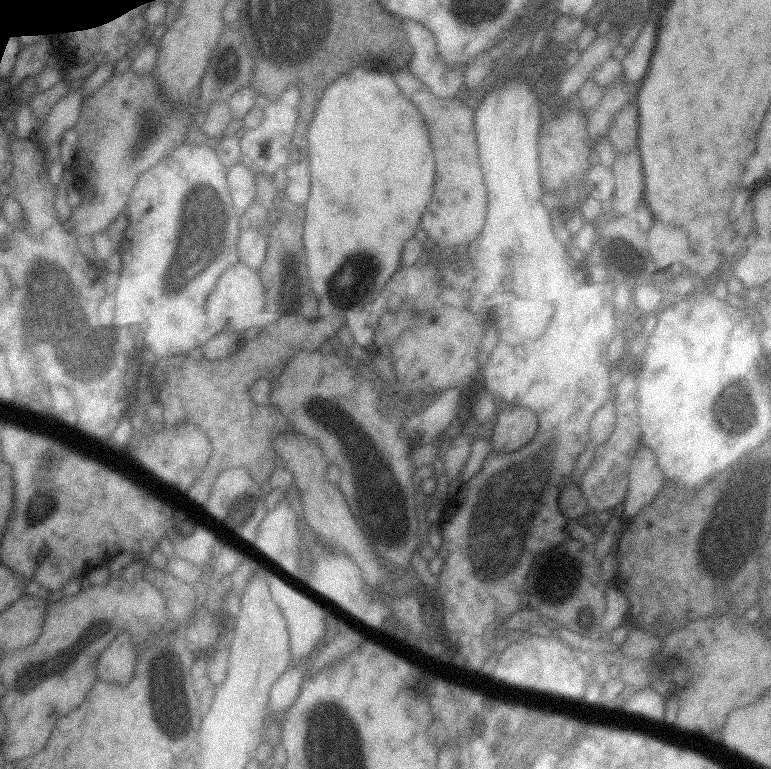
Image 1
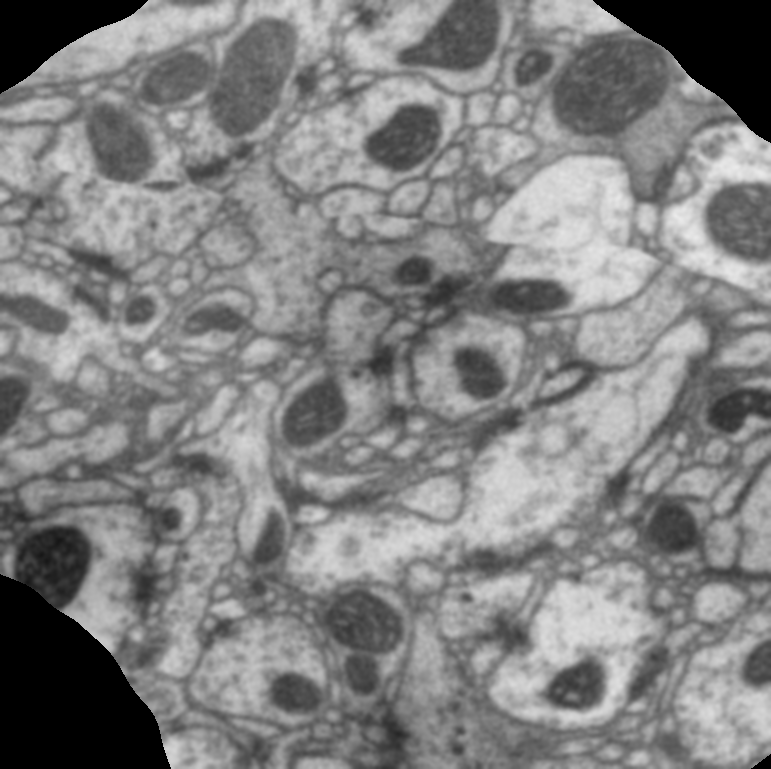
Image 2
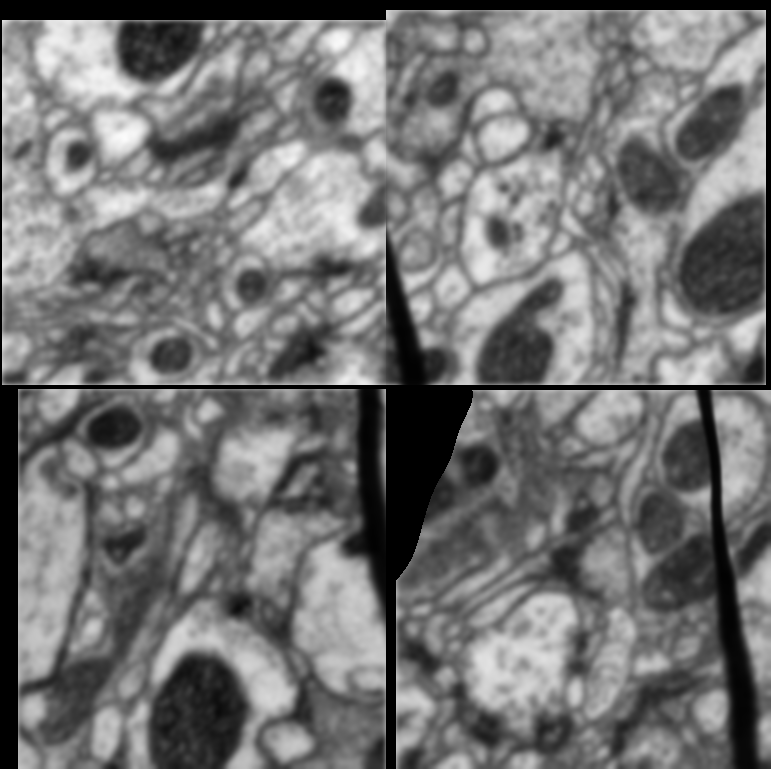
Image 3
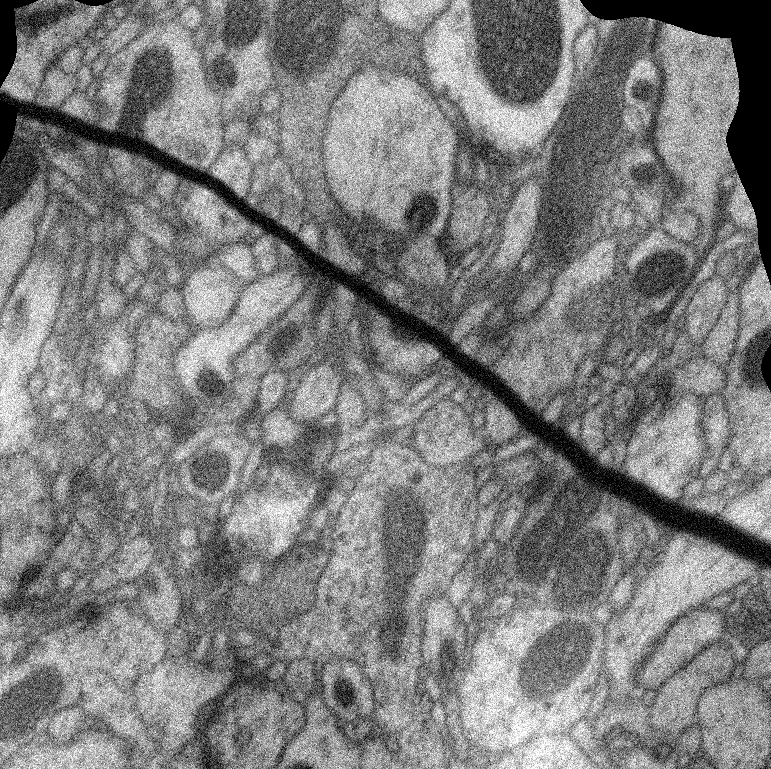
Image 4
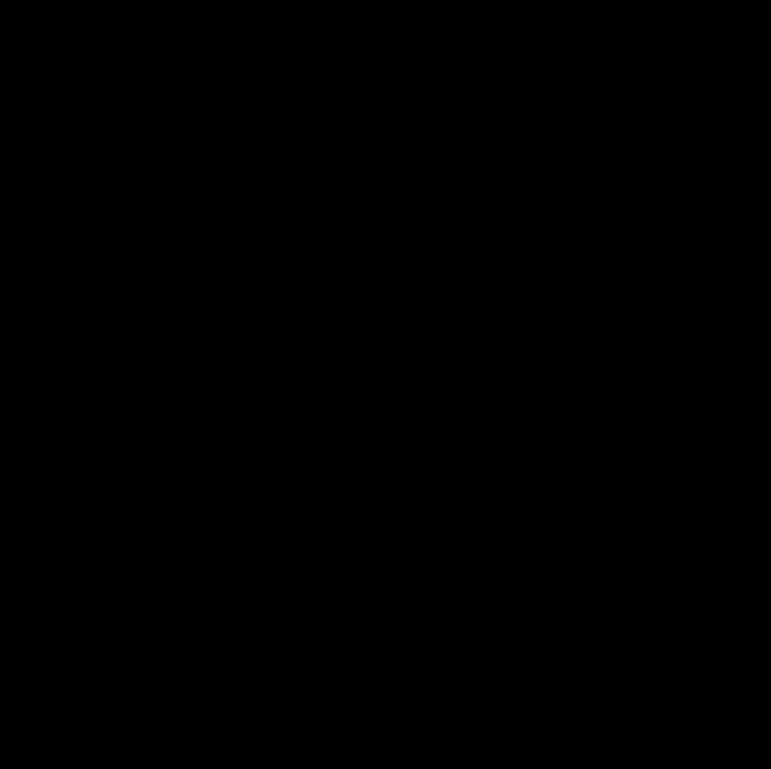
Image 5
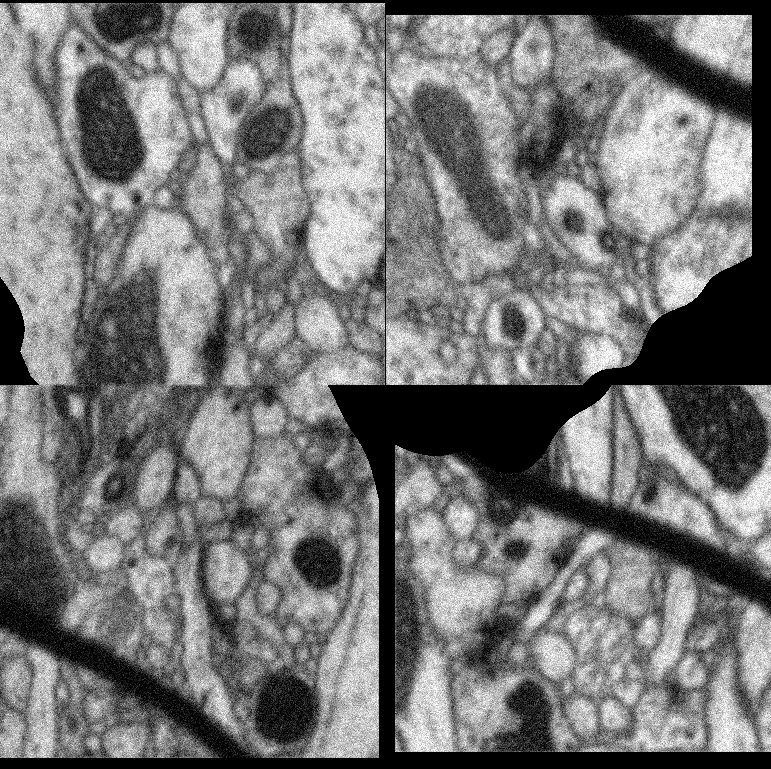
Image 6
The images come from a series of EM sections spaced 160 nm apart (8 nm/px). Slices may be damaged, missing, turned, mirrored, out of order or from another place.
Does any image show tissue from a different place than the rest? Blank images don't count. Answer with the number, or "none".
none

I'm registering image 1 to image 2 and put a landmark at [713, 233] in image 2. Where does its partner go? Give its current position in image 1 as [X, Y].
[472, 41]

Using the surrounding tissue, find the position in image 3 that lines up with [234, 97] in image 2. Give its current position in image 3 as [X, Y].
[646, 148]

